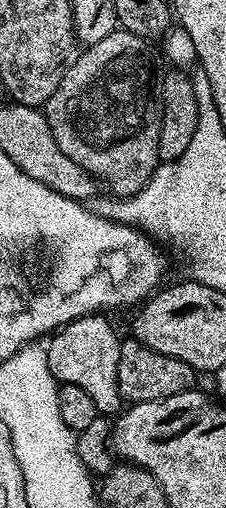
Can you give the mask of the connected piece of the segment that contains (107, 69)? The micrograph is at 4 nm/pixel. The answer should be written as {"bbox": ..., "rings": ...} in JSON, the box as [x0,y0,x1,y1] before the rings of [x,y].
{"bbox":[42,28,162,198],"rings":[[[117,28],[98,44],[81,49],[74,64],[59,75],[58,88],[49,96],[42,109],[52,129],[58,148],[74,160],[93,179],[105,182],[118,198],[131,198],[154,176],[162,159],[158,156],[158,132],[162,107],[158,93],[158,73],[148,55],[149,43],[128,30]]]}

